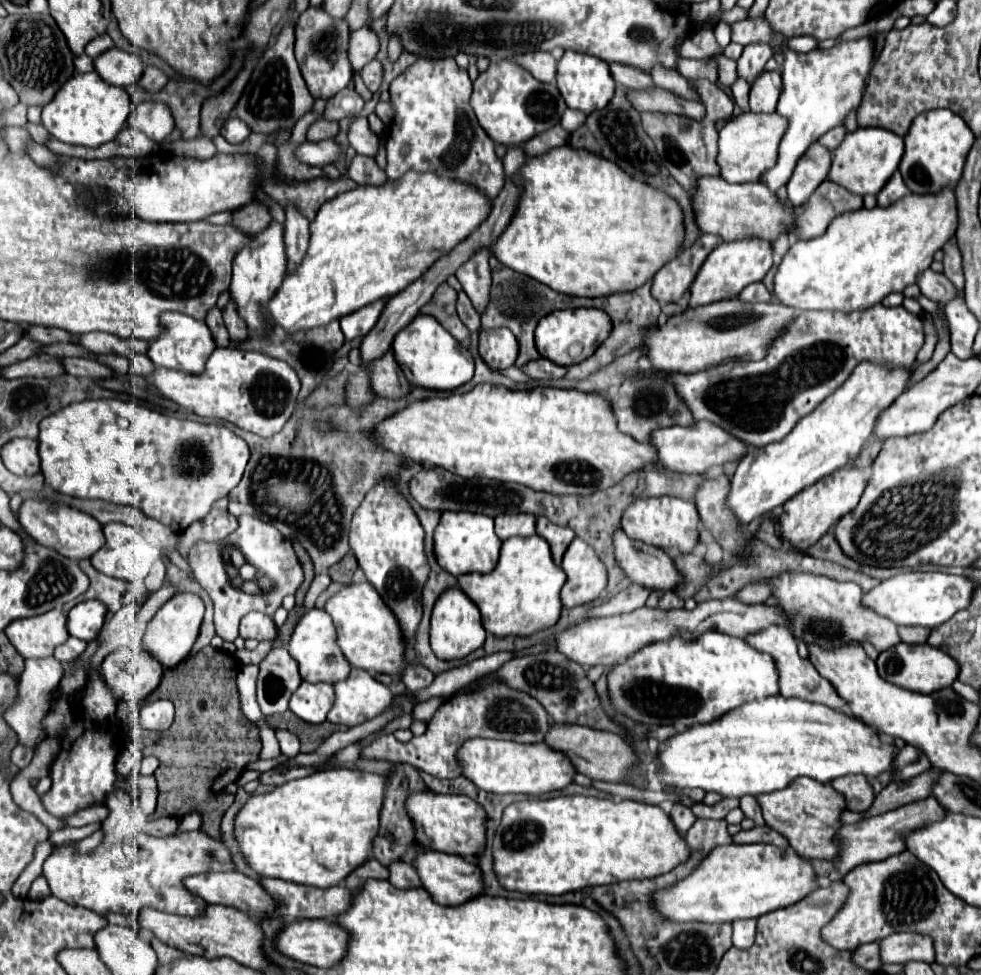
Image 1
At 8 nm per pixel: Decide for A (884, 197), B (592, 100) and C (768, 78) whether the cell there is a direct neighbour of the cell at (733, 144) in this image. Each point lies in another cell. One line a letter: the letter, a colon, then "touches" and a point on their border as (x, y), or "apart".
A: apart
B: apart
C: touches (762, 112)

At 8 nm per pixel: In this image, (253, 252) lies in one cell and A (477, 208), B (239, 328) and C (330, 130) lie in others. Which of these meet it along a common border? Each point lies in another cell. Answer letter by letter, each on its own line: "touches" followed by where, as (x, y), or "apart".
A: touches (275, 292)
B: touches (239, 315)
C: apart

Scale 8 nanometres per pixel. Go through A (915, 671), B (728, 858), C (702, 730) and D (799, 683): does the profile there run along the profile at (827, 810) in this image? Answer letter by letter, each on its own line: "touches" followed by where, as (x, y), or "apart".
A: apart
B: touches (798, 853)
C: touches (792, 782)
D: apart

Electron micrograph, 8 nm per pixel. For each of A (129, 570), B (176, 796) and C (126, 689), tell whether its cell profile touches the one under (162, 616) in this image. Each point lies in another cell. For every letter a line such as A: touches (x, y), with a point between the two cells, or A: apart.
A: apart
B: touches (176, 666)
C: touches (154, 658)

